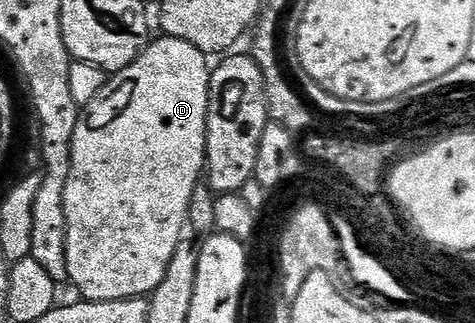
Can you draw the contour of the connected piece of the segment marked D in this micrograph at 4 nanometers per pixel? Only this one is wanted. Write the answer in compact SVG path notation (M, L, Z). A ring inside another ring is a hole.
M167 37L159 38L153 38L145 51L130 66L115 72L109 78L102 93L98 93L98 97L90 101L90 105L81 114L78 125L74 129L70 177L66 181L66 193L64 194L66 229L68 230L66 233L66 265L71 286L76 286L84 294L81 296L89 303L151 296L152 290L166 277L166 265L170 265L170 257L174 257L174 253L182 246L183 239L180 238L184 235L184 227L186 231L190 201L194 197L194 189L202 182L202 176L206 171L204 154L208 132L209 56L186 41Z

